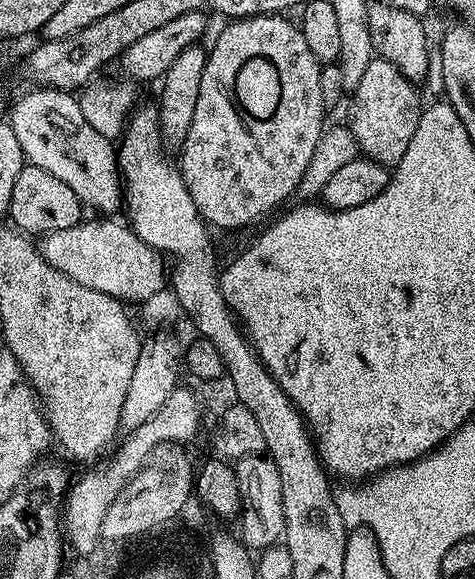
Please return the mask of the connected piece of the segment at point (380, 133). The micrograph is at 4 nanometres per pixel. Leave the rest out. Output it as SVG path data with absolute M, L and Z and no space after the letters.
M379 56L365 65L358 88L351 91L352 134L356 145L367 157L383 166L395 168L400 165L406 148L416 135L420 123L422 105L416 95L417 87L393 62Z

